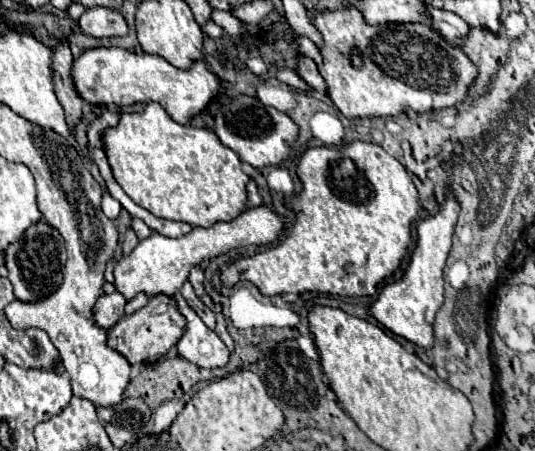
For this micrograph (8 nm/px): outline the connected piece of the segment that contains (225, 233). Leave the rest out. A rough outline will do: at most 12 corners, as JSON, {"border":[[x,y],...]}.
{"border":[[272,206],[180,238],[152,234],[118,260],[114,284],[174,296],[204,258],[276,242]]}

